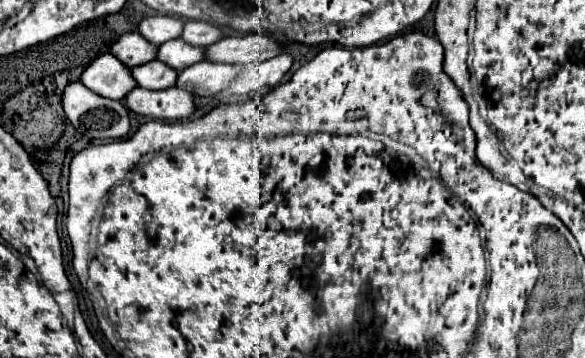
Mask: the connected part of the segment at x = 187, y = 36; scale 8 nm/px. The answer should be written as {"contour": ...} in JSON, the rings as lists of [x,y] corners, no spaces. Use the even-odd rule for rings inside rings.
{"contour":[[[185,22],[181,40],[185,40],[191,46],[209,46],[211,42],[217,42],[221,38],[221,30],[207,24],[207,22]]]}

